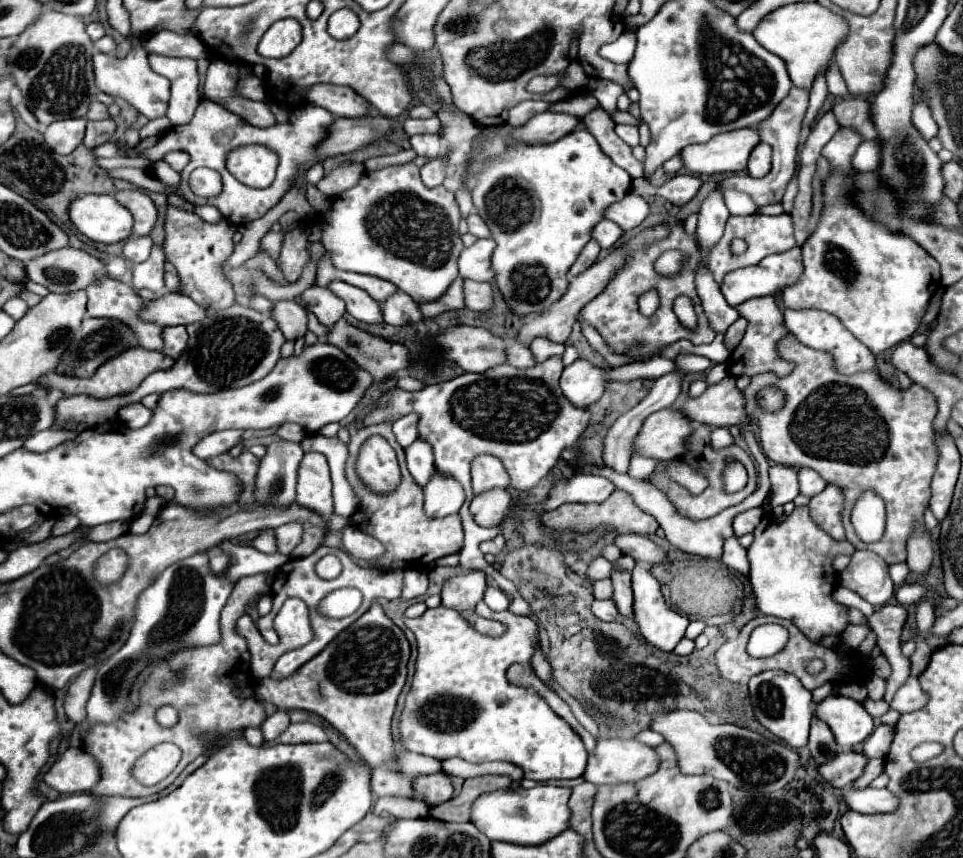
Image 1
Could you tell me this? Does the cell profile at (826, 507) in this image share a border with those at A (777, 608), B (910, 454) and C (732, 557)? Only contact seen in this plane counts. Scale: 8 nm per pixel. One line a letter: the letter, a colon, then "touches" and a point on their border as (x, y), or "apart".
A: touches (821, 528)
B: touches (843, 507)
C: apart

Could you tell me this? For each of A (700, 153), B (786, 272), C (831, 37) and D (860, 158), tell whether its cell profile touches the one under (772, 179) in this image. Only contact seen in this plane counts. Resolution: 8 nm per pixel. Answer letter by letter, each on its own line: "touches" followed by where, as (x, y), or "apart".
A: touches (757, 133)
B: apart
C: touches (800, 87)
D: apart

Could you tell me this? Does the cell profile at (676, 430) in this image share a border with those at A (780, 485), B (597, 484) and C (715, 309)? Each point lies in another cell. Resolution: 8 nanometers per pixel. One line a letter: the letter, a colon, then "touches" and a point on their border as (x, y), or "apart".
A: apart
B: apart
C: apart

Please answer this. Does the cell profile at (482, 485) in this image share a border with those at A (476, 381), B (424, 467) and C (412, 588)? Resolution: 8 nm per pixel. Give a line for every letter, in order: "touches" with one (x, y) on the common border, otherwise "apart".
A: touches (473, 461)
B: apart
C: apart

